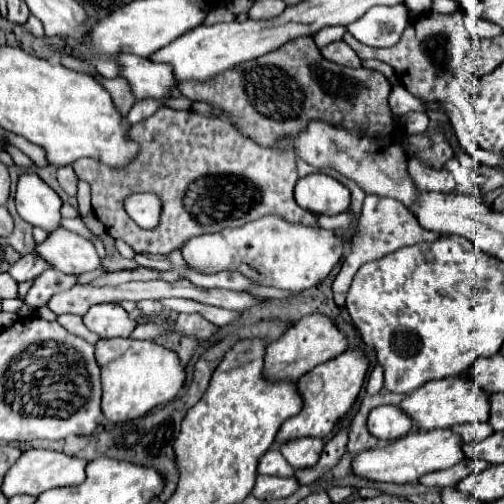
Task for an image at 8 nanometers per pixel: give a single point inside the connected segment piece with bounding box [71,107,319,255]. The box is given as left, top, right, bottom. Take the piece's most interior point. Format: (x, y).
(209, 177)

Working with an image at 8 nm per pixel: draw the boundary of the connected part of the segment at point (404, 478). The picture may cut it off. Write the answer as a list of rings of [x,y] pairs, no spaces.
[[[451,429],[413,431],[413,433],[403,435],[401,439],[385,445],[383,449],[363,451],[359,457],[355,457],[353,471],[361,477],[371,479],[371,481],[413,483],[413,481],[419,481],[425,473],[449,469],[457,461],[463,461],[465,453],[461,453],[461,449],[463,449],[463,441]]]

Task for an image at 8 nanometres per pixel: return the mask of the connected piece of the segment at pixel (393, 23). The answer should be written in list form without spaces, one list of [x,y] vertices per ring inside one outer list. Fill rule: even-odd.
[[[403,5],[371,7],[361,19],[347,25],[347,31],[365,45],[389,47],[401,39],[405,25],[409,25],[409,19]]]

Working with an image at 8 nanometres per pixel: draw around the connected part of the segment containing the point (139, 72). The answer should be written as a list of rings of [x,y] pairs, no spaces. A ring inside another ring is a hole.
[[[119,55],[117,63],[123,67],[121,77],[125,77],[137,99],[169,97],[169,87],[177,85],[169,65],[153,63],[139,55]]]

